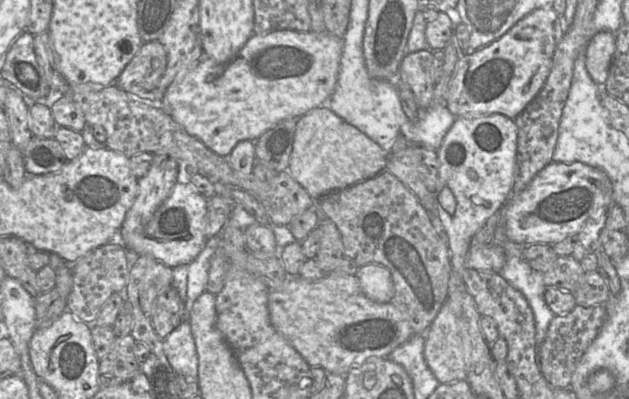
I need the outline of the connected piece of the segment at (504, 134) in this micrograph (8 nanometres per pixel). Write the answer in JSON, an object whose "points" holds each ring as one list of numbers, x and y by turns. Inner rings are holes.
{"points":[[502,114,456,117,437,150,436,212,448,235,452,270,462,281,473,237,491,216,499,212,512,194,516,151,515,121],[443,187,448,187,456,199,456,209,452,214,440,204]]}

